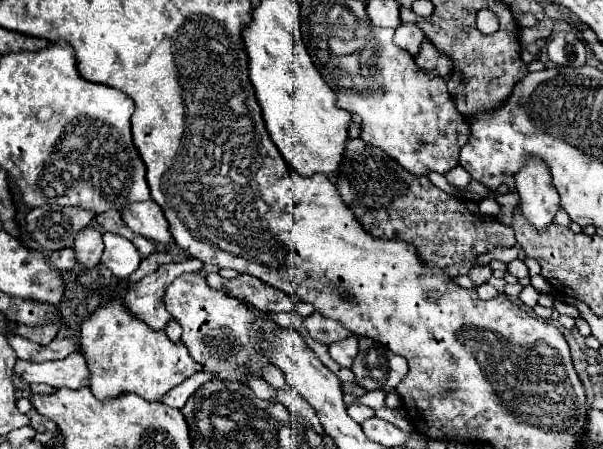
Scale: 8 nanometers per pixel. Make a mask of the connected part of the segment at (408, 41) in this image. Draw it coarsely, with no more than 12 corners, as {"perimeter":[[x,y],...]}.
{"perimeter":[[414,25],[396,29],[396,47],[418,57],[424,33]]}

